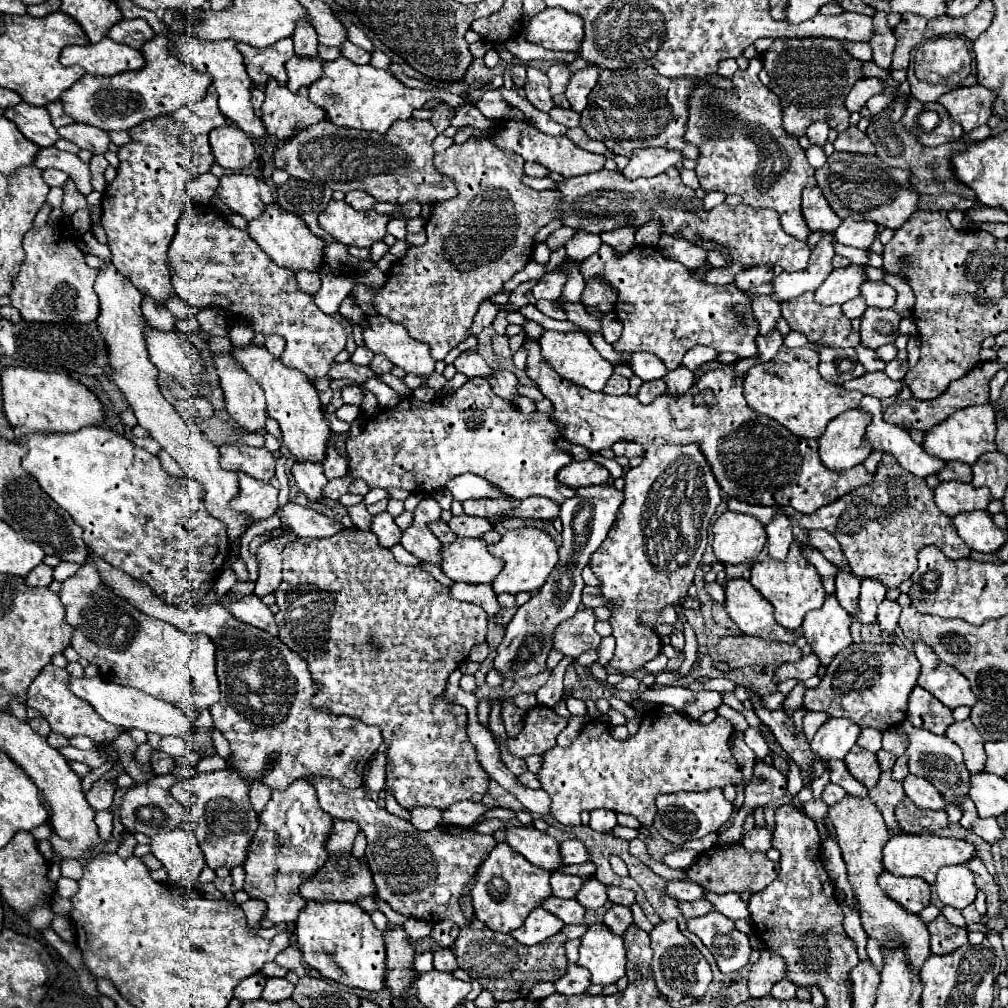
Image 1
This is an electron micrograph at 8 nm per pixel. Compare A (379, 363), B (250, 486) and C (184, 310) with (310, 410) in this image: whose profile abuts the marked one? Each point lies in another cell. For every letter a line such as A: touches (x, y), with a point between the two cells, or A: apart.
A: apart
B: apart
C: apart

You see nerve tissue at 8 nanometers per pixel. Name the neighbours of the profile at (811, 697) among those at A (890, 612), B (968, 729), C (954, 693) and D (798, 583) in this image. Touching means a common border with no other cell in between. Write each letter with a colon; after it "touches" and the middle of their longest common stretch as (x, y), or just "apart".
A: touches (887, 644)
B: apart
C: touches (919, 662)
D: apart

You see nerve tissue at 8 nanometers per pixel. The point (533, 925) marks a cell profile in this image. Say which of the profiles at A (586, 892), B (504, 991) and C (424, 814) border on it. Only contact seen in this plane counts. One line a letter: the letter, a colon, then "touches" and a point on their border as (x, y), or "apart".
A: apart
B: touches (532, 944)
C: apart

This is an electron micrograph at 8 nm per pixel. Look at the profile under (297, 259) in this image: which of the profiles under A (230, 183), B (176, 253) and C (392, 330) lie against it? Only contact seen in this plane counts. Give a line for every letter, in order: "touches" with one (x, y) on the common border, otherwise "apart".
A: touches (259, 215)
B: touches (267, 253)
C: apart

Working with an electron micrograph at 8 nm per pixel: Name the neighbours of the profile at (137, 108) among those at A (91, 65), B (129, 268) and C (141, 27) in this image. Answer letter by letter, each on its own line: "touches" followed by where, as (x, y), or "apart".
A: touches (120, 72)
B: touches (147, 120)
C: touches (145, 41)

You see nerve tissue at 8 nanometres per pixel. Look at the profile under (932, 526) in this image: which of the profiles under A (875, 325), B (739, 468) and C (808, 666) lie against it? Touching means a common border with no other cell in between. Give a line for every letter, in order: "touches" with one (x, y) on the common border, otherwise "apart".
A: apart
B: touches (837, 499)
C: apart

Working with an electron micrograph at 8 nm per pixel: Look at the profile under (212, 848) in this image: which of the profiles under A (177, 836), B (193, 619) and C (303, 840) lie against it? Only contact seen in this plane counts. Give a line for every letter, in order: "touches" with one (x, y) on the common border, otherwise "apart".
A: touches (193, 834)
B: touches (240, 777)
C: touches (255, 831)

